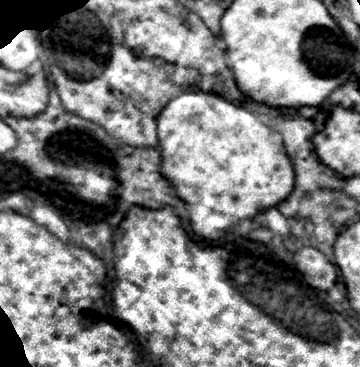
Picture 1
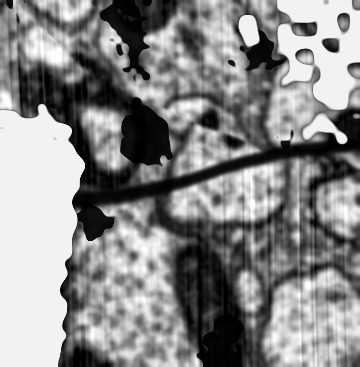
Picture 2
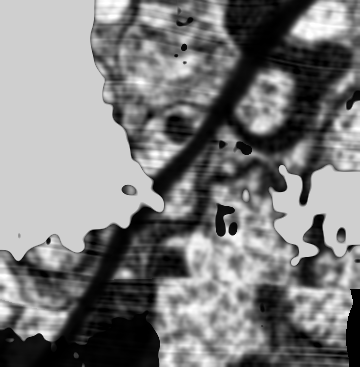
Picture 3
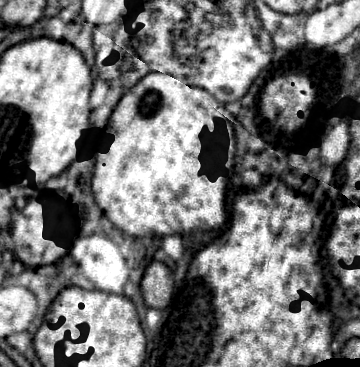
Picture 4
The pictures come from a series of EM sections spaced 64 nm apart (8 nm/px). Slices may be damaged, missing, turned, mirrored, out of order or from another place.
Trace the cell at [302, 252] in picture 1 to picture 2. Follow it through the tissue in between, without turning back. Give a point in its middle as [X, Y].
[248, 292]

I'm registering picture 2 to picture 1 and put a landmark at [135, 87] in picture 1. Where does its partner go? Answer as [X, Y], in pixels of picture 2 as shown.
[170, 63]

